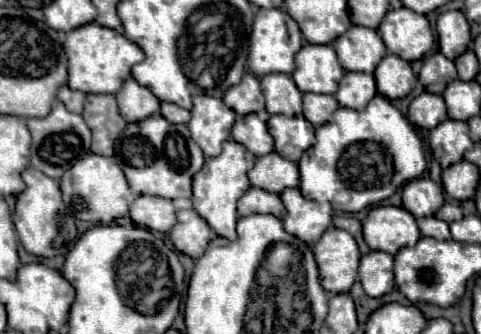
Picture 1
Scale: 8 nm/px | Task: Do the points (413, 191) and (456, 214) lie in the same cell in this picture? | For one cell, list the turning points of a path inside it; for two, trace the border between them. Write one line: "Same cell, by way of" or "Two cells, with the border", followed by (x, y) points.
Two cells, with the border (435, 216), (438, 213), (438, 210), (440, 210), (440, 208), (442, 208), (442, 206), (445, 204), (445, 201), (447, 199)

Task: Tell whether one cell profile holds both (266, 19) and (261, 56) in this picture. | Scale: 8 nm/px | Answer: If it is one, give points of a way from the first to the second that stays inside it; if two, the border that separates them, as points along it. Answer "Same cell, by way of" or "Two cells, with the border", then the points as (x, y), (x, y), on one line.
Same cell, by way of (269, 36)

